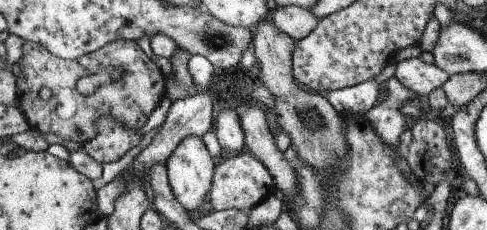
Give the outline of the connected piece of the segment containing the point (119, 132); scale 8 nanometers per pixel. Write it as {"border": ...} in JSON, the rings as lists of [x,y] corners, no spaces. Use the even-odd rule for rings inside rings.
{"border":[[[104,115],[94,121],[96,137],[84,144],[86,153],[96,163],[110,163],[118,161],[126,151],[136,147],[142,139],[140,130],[134,131],[128,127],[118,125],[112,117]]]}

